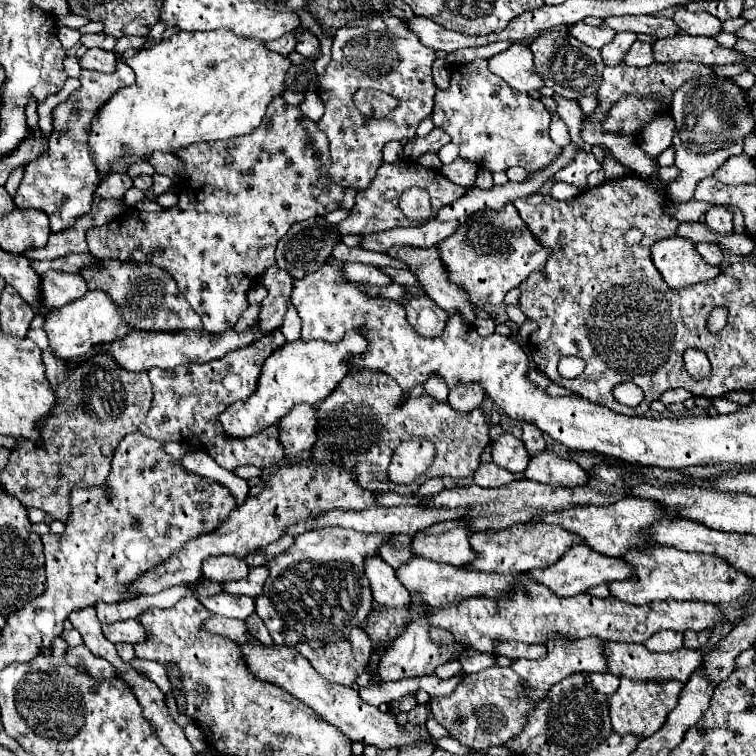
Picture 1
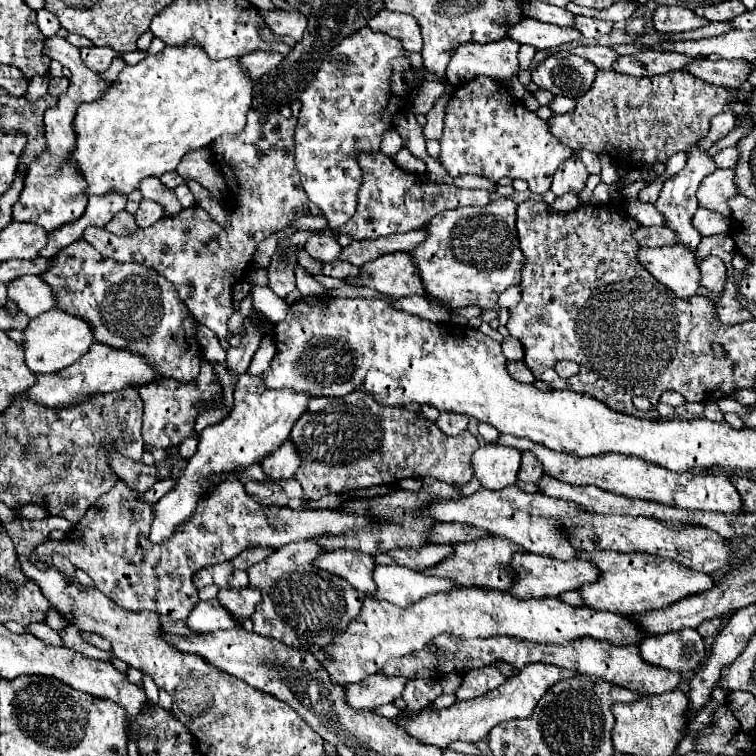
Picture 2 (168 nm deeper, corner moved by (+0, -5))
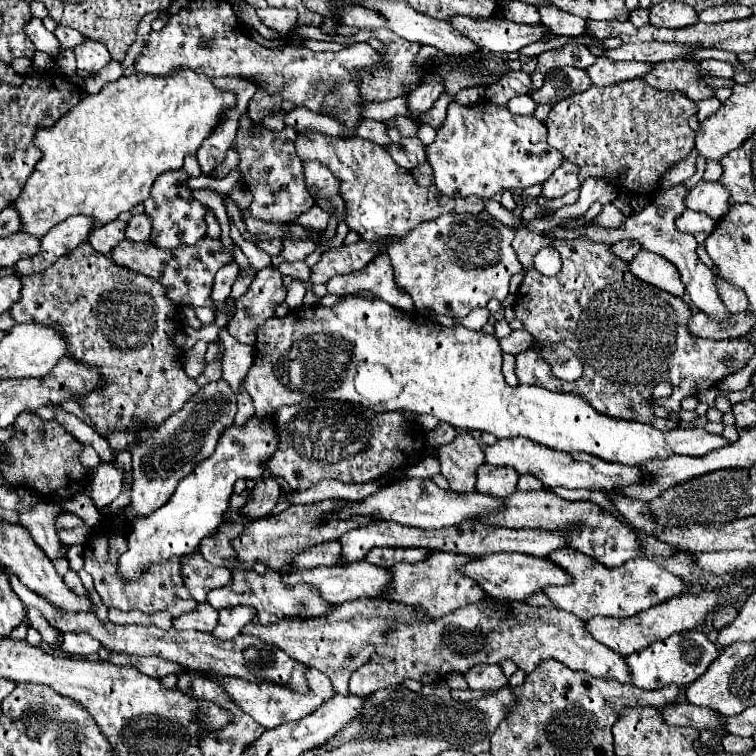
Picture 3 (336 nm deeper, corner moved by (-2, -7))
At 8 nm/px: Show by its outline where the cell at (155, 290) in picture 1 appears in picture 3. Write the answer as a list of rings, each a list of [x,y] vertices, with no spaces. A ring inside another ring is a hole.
[[[88,241],[62,255],[50,271],[22,277],[20,301],[8,311],[16,323],[34,321],[56,331],[62,329],[68,339],[68,357],[100,373],[98,387],[72,399],[80,403],[102,437],[134,425],[160,427],[198,393],[196,381],[182,369],[182,351],[170,341],[180,327],[180,315],[166,297],[166,289],[142,273],[104,261],[104,257],[100,263],[100,253]]]

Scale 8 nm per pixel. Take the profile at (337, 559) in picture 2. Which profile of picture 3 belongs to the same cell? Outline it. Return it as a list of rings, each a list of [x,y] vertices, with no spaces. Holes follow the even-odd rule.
[[[324,541],[320,545],[314,545],[314,547],[308,547],[306,551],[302,551],[300,555],[294,555],[290,565],[292,567],[318,567],[318,565],[334,565],[334,563],[340,563],[340,551],[342,547],[338,547],[336,541]]]

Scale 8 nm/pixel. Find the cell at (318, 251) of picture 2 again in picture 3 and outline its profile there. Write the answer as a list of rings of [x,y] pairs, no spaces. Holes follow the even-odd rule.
[[[282,241],[282,253],[280,257],[284,261],[304,261],[312,251],[316,249],[316,243],[298,243],[298,241]]]

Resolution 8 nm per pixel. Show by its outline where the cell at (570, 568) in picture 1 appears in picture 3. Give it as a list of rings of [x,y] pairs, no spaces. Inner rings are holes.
[[[490,553],[480,555],[468,561],[460,567],[460,573],[474,579],[486,595],[494,599],[512,599],[512,601],[524,601],[528,595],[542,591],[546,585],[562,585],[570,583],[570,577],[558,569],[558,565],[550,563],[546,557],[534,557],[534,555],[518,555],[518,553]]]

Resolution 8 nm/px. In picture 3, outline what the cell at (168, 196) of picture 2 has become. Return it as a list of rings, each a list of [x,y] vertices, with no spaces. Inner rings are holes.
[[[184,169],[166,171],[162,173],[150,191],[150,197],[143,202],[144,213],[152,219],[152,233],[150,241],[160,249],[176,249],[184,245],[196,245],[200,239],[206,237],[206,207],[200,205],[192,197],[192,189],[188,187],[188,173]]]

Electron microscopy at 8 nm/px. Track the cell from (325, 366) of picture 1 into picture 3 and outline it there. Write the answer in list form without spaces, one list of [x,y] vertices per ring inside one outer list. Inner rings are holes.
[[[252,417],[244,427],[234,425],[230,431],[226,431],[226,435],[222,435],[218,441],[214,455],[198,463],[198,467],[186,479],[182,479],[166,505],[154,511],[154,515],[132,523],[128,533],[128,551],[118,559],[118,575],[124,581],[136,581],[154,563],[168,561],[170,557],[192,555],[200,541],[212,535],[224,521],[234,483],[246,477],[260,479],[266,469],[266,459],[270,459],[274,447],[278,447],[278,435],[268,417]]]

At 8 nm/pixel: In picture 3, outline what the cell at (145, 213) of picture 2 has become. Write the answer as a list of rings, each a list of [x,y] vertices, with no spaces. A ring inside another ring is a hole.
[[[134,215],[130,221],[128,221],[128,227],[126,227],[126,239],[130,241],[148,241],[150,237],[150,219],[146,219],[146,215]]]

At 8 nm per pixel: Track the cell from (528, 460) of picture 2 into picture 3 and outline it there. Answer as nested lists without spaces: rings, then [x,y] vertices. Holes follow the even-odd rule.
[[[522,475],[518,479],[518,491],[542,491],[542,483],[538,483],[538,479],[534,479],[532,475]]]

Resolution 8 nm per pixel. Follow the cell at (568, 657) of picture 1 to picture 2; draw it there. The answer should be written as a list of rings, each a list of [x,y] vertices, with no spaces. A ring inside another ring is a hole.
[[[528,663],[526,667],[520,669],[520,673],[512,679],[508,679],[504,685],[500,685],[498,689],[486,693],[484,697],[476,697],[470,701],[462,701],[462,703],[454,703],[448,709],[440,709],[440,711],[420,711],[412,717],[408,717],[406,721],[396,719],[398,725],[402,725],[412,737],[416,737],[422,743],[428,745],[436,745],[436,747],[446,747],[452,741],[468,741],[468,743],[476,743],[480,739],[484,739],[490,729],[502,721],[510,721],[510,719],[526,719],[532,709],[538,705],[540,697],[546,693],[546,689],[550,689],[554,683],[558,683],[560,679],[570,679],[570,677],[578,677],[578,671],[572,669],[560,669],[556,665],[544,665],[544,663]]]

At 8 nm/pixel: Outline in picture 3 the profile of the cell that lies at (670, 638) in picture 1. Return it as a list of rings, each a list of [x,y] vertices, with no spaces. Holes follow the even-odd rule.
[[[682,631],[682,633],[674,633],[662,641],[656,641],[652,645],[648,645],[642,651],[630,653],[624,657],[630,677],[632,677],[632,685],[640,687],[640,689],[662,689],[666,685],[690,685],[694,683],[698,677],[702,677],[708,667],[718,659],[720,649],[700,631]]]

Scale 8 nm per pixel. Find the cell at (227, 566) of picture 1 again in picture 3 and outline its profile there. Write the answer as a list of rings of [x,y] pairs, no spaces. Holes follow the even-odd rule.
[[[198,551],[182,559],[184,585],[196,603],[204,603],[210,589],[224,587],[226,583],[230,583],[230,575],[230,569],[208,563]]]

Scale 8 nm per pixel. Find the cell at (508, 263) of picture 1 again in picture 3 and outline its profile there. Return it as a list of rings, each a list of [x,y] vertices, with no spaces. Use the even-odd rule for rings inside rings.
[[[486,211],[478,215],[442,215],[430,223],[422,223],[422,227],[416,227],[394,243],[390,251],[392,267],[394,267],[394,281],[398,283],[398,289],[408,293],[414,301],[414,309],[428,317],[428,311],[436,315],[448,315],[462,319],[476,307],[486,307],[490,299],[504,301],[508,295],[508,285],[514,273],[522,271],[522,263],[518,261],[518,255],[512,249],[514,231],[504,227],[500,221],[490,217]]]

